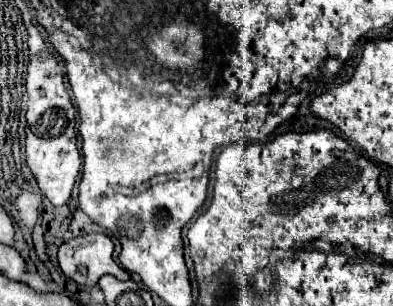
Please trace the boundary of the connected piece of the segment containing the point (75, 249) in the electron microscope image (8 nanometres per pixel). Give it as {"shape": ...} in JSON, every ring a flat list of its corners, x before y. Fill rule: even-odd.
{"shape":[[88,233,66,241,58,251,58,263,64,275,86,287,94,287,102,275,114,275,122,281,130,279,130,273,114,261,112,253,114,243,104,233],[80,265,86,265,86,275,78,273]]}

